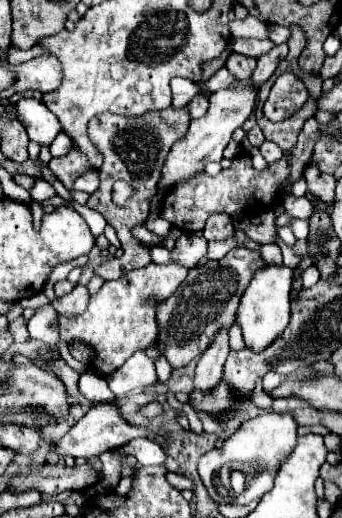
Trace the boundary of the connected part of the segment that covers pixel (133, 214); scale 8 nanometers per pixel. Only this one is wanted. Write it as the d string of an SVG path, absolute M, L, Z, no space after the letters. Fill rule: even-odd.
M172 107L164 111L148 111L140 117L94 117L90 119L90 125L88 125L90 141L102 153L104 163L100 167L100 187L90 195L88 207L98 211L108 221L108 225L116 229L116 235L124 247L122 257L118 257L116 261L104 261L100 267L94 269L94 273L100 275L102 279L106 281L118 279L132 269L140 269L152 263L150 247L142 245L142 241L136 241L136 237L132 235L132 229L146 221L150 213L150 201L158 189L162 165L172 145L186 135L188 125L190 125L190 117L186 109L172 109ZM116 179L128 181L138 191L138 195L132 201L128 201L126 207L118 207L112 203L112 181Z

